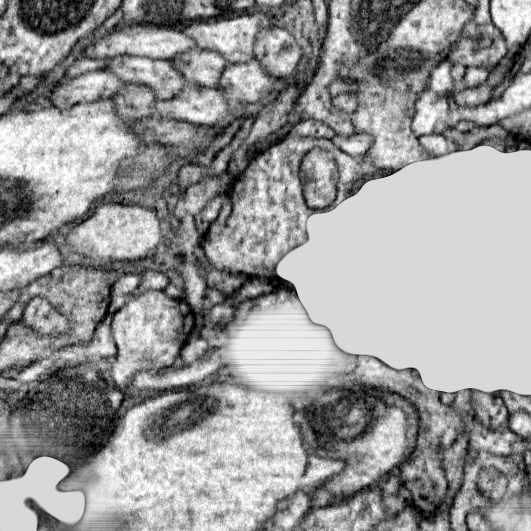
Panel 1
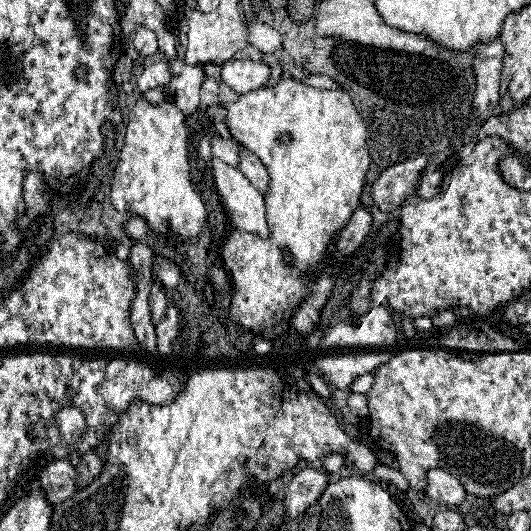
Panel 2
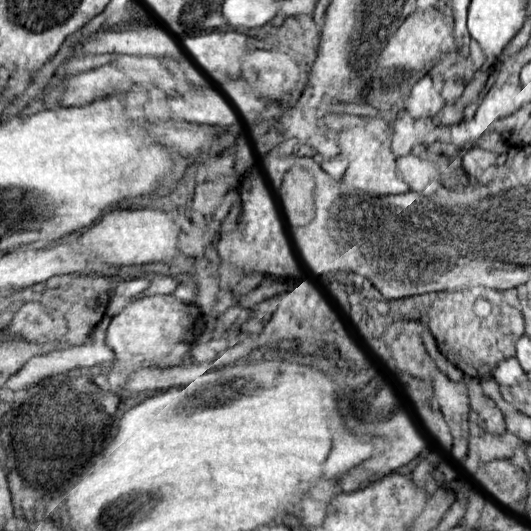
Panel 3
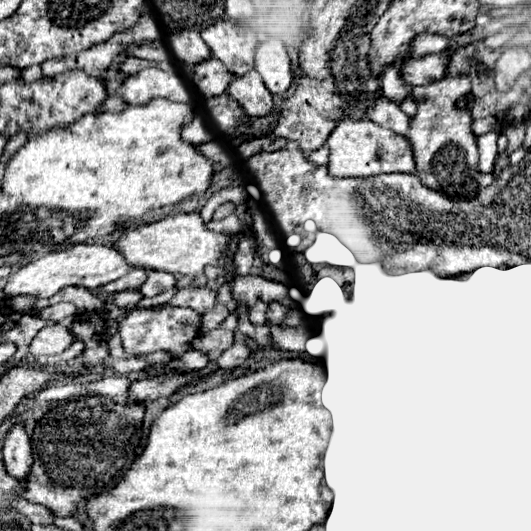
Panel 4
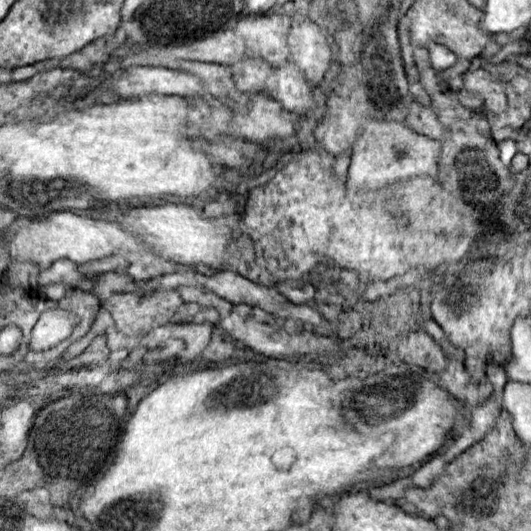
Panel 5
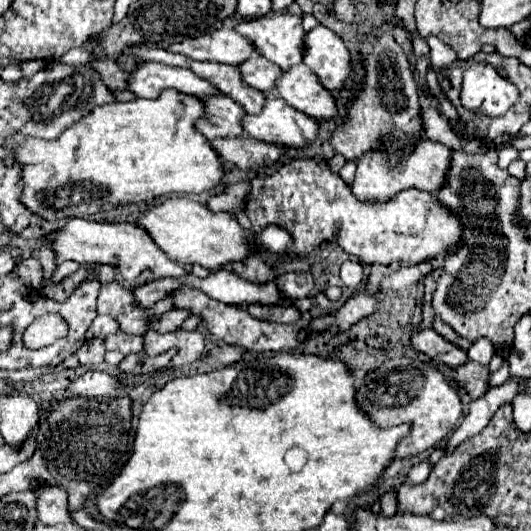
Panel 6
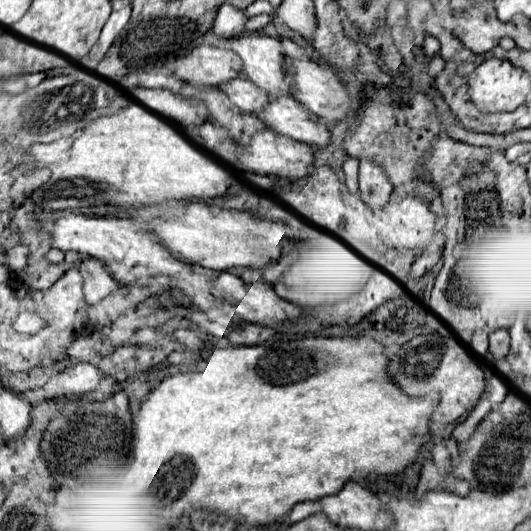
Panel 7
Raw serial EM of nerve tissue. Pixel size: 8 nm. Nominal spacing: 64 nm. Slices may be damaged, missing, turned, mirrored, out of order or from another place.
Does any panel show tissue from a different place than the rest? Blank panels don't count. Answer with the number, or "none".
2

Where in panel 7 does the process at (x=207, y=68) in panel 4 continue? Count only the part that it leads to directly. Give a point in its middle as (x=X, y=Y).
(x=245, y=94)

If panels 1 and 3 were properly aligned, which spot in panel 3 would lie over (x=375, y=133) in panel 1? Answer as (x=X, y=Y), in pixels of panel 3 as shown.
(x=356, y=153)

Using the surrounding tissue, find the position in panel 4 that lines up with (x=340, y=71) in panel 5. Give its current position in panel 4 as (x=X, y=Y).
(x=312, y=85)

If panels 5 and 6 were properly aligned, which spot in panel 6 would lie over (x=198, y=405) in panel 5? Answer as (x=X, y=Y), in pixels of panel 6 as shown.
(x=203, y=407)

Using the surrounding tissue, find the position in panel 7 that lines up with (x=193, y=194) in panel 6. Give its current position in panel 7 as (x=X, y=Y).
(x=192, y=196)

